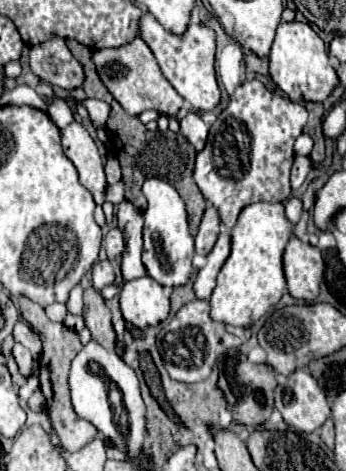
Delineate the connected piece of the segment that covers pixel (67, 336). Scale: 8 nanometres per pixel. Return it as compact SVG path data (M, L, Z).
M25 295L19 297L19 309L21 309L21 315L23 319L39 333L41 341L43 341L43 353L39 357L39 367L41 367L41 373L39 373L39 381L41 381L41 391L43 391L43 397L47 401L47 415L51 419L51 427L53 431L57 433L59 441L61 441L61 447L69 453L81 449L83 445L87 445L95 435L97 435L97 429L85 421L85 419L79 419L75 413L73 413L73 407L69 405L69 387L67 387L67 375L69 375L69 365L73 361L73 357L83 349L83 345L79 343L79 337L75 331L67 329L63 323L53 323L47 319L43 307L39 307L37 303L29 301Z

